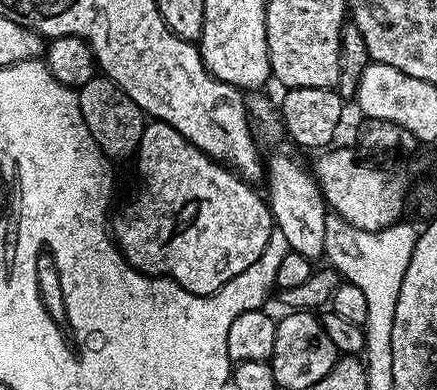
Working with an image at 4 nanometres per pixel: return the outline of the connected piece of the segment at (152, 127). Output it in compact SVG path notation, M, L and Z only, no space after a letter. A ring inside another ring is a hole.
M151 120L144 123L143 133L141 134L141 142L139 143L139 151L137 153L137 161L139 160L139 176L143 179L144 188L120 210L119 213L112 215L109 220L109 231L115 241L116 248L119 253L127 259L128 264L139 272L144 272L146 276L152 278L166 278L174 280L180 284L185 290L189 290L198 296L212 296L217 289L225 286L225 282L229 282L233 278L237 278L237 274L241 274L245 270L249 270L249 266L253 266L253 262L257 262L257 258L261 258L261 254L265 250L265 246L269 242L269 234L273 230L273 221L271 219L271 209L267 207L267 201L262 195L259 196L254 192L252 185L244 180L242 176L236 174L232 169L222 165L217 160L206 156L200 148L193 146L193 142L189 142L181 134L177 134L177 130L173 130L173 126L169 126L160 120Z

